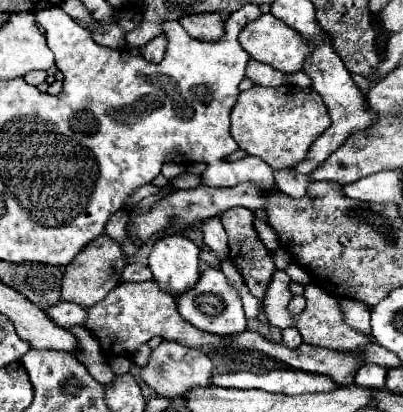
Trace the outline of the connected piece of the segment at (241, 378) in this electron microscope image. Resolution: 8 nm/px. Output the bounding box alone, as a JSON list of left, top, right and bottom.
[213,370,337,394]

